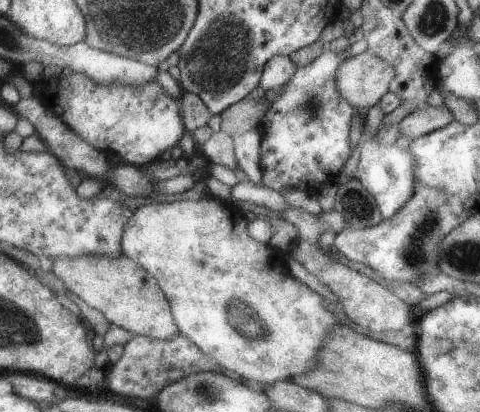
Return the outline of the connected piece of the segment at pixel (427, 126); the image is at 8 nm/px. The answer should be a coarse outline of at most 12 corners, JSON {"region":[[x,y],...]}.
{"region":[[427,106],[410,111],[399,136],[415,139],[453,121],[451,112]]}

